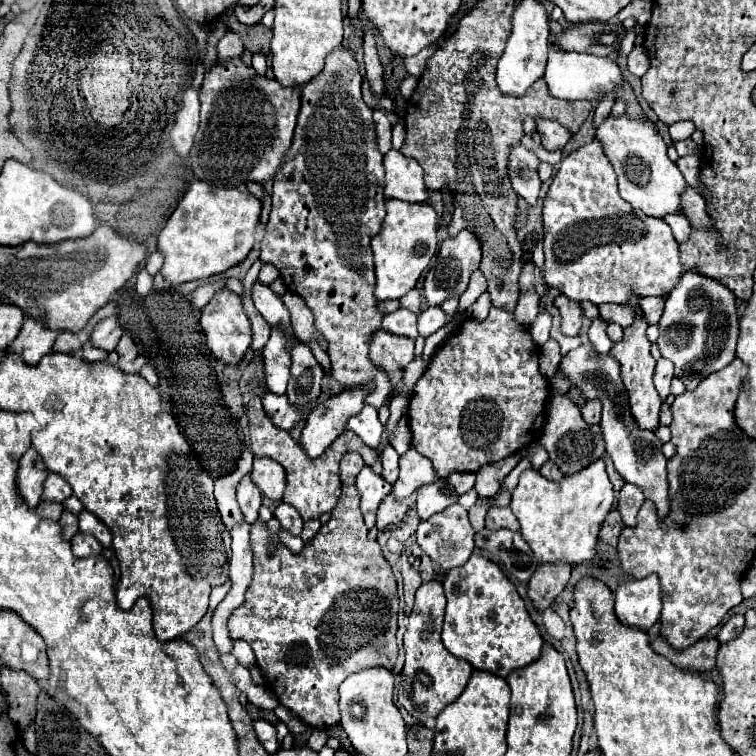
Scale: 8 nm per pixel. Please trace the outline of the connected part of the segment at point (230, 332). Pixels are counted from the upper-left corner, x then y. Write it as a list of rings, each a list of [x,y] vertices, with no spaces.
[[[220,290],[208,304],[202,308],[200,316],[200,328],[206,336],[206,344],[212,350],[212,354],[222,360],[224,364],[238,364],[242,356],[246,354],[250,342],[252,342],[252,330],[250,320],[242,308],[242,298],[234,294],[232,290]]]

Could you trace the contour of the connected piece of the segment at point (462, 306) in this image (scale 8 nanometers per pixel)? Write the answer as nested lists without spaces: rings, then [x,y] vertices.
[[[476,270],[476,272],[472,274],[472,278],[470,278],[470,284],[468,284],[466,292],[460,296],[458,310],[460,310],[460,312],[464,312],[470,304],[474,304],[474,302],[478,300],[478,296],[480,296],[482,292],[486,292],[486,278],[482,276],[482,272],[480,272],[480,270]]]

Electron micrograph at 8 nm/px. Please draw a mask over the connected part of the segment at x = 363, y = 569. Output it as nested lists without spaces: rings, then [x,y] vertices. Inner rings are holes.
[[[346,452],[340,460],[342,494],[326,524],[320,526],[316,538],[306,542],[300,556],[294,556],[288,548],[278,546],[274,556],[268,556],[268,532],[266,524],[254,522],[250,532],[250,544],[254,550],[254,578],[246,592],[246,600],[236,608],[228,620],[230,638],[246,640],[256,656],[256,664],[262,670],[264,684],[272,688],[278,702],[288,710],[302,716],[312,728],[328,728],[340,722],[338,686],[340,682],[358,670],[384,666],[394,668],[398,658],[396,646],[396,618],[398,596],[396,580],[388,560],[382,556],[376,540],[368,538],[368,528],[360,516],[360,498],[354,486],[356,474],[364,468],[360,454]]]

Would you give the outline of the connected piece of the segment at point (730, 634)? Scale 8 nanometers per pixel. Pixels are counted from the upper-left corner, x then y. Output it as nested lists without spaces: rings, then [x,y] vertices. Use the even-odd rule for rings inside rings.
[[[730,616],[730,620],[718,632],[718,640],[728,642],[728,640],[736,638],[742,632],[742,626],[744,626],[744,616]]]

